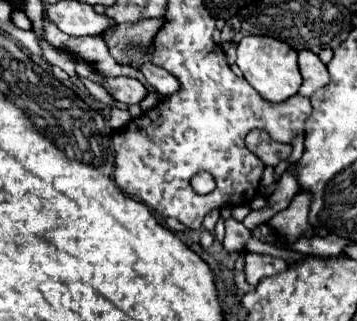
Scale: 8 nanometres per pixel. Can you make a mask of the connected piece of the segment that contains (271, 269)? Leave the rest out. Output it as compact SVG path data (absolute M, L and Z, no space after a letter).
M245 252L245 278L251 286L257 286L257 282L261 278L279 274L285 268L287 268L287 262L281 260L281 258L271 258L271 256Z

